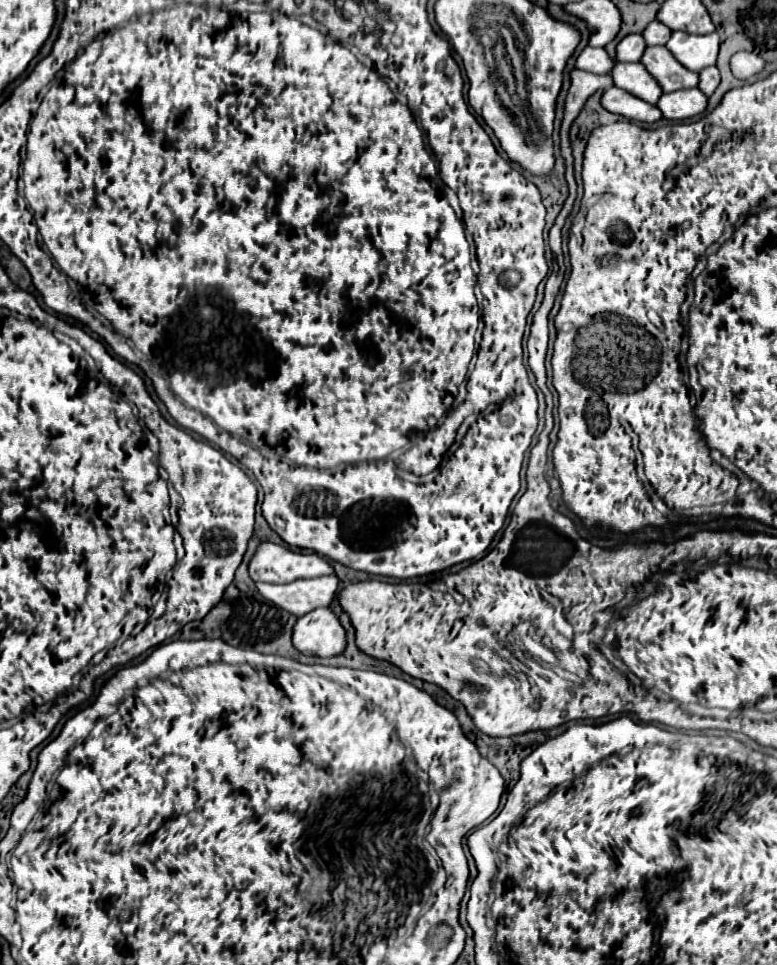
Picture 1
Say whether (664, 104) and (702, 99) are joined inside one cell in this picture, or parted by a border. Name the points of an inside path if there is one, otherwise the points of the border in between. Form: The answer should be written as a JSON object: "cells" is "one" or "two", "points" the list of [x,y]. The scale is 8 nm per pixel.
{"cells":"one","points":[[698,98]]}

